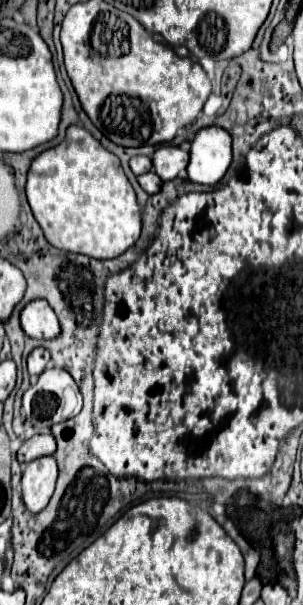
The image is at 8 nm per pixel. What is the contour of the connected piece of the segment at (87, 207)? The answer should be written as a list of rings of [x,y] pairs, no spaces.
[[[70,124],[62,144],[32,160],[26,196],[46,240],[62,250],[108,260],[120,256],[140,236],[140,206],[120,160],[84,126]]]

